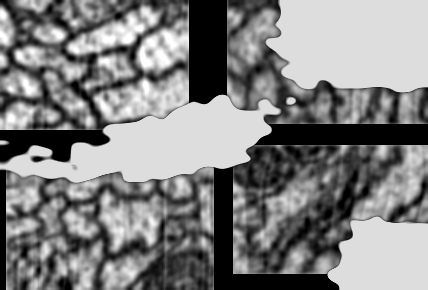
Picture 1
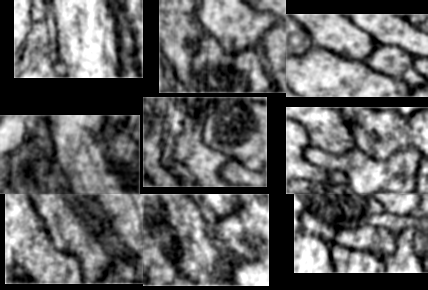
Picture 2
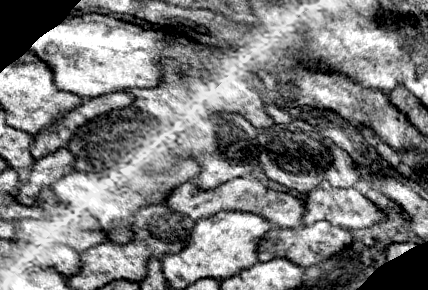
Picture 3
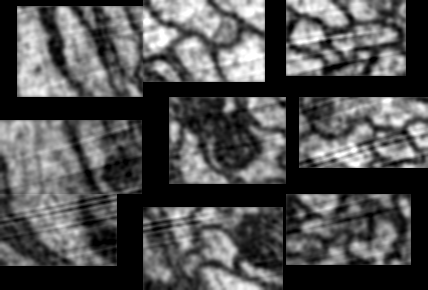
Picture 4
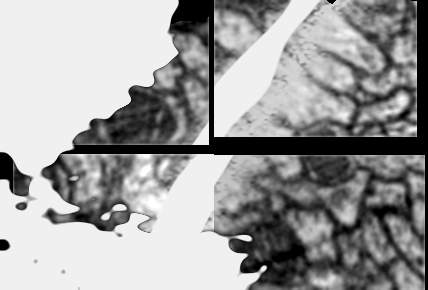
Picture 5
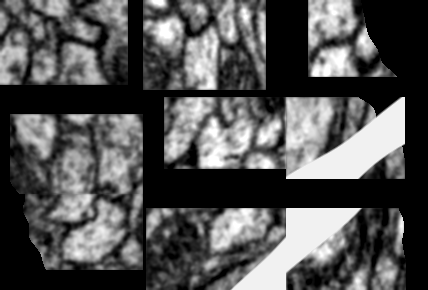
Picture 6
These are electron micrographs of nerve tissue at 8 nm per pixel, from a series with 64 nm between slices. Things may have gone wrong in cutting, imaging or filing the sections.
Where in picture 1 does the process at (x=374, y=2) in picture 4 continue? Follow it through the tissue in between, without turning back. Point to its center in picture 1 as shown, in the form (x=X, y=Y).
(x=49, y=34)

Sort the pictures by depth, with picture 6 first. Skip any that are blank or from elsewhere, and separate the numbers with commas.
6, 5, 3, 4, 2, 1

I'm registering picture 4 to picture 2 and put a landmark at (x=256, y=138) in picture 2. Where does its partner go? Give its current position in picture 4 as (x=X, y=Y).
(x=263, y=165)

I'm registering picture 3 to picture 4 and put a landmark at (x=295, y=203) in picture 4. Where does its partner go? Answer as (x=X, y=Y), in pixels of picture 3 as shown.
(x=84, y=171)

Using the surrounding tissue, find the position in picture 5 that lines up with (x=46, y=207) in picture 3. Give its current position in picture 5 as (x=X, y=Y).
(x=362, y=265)

